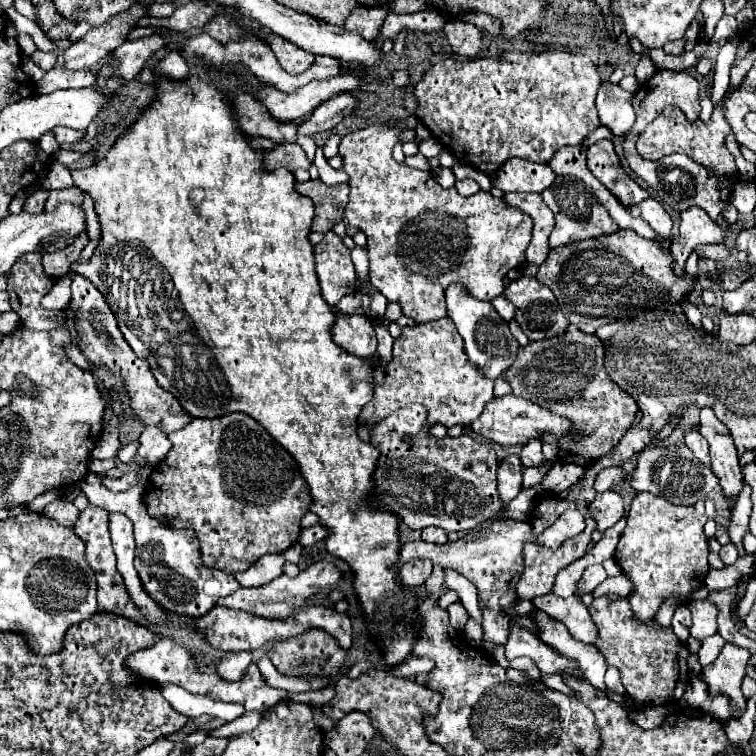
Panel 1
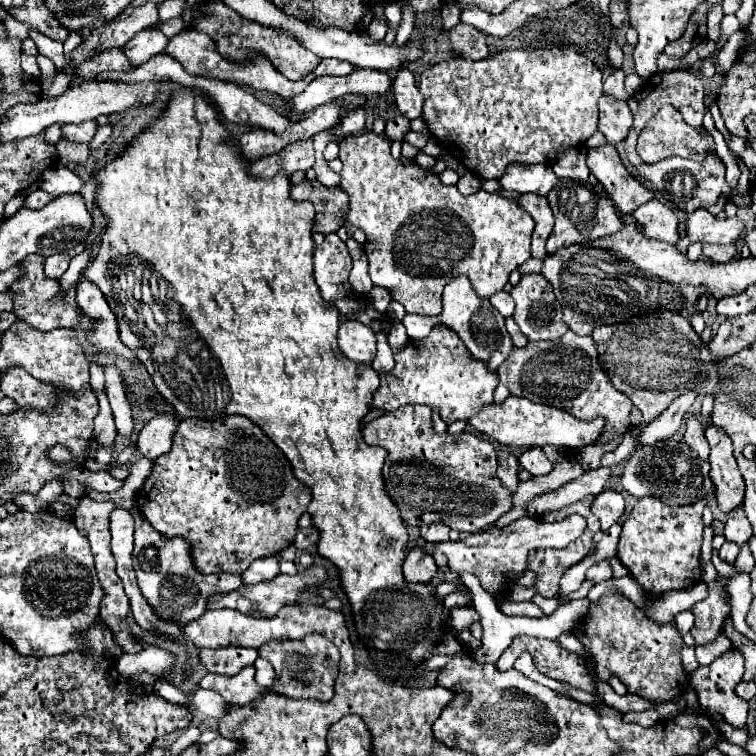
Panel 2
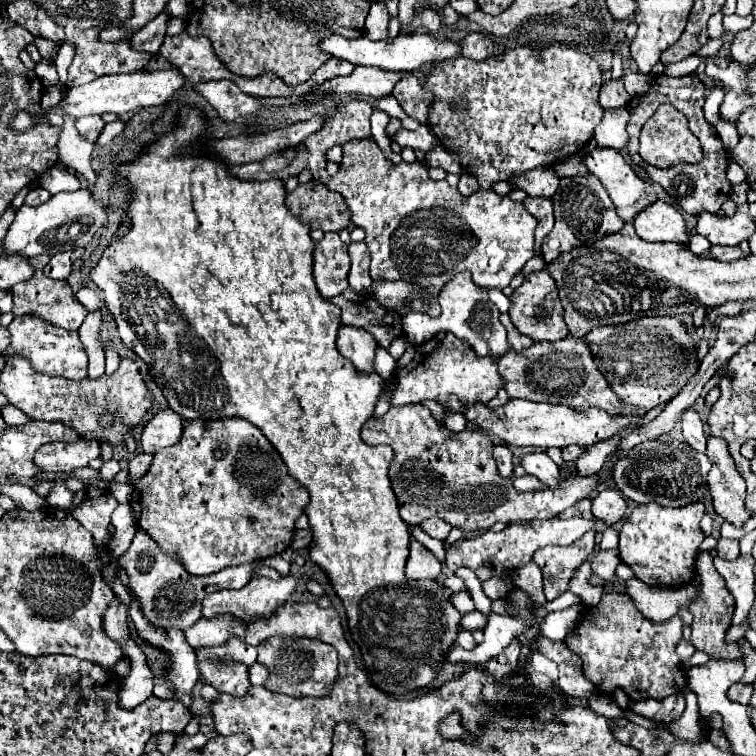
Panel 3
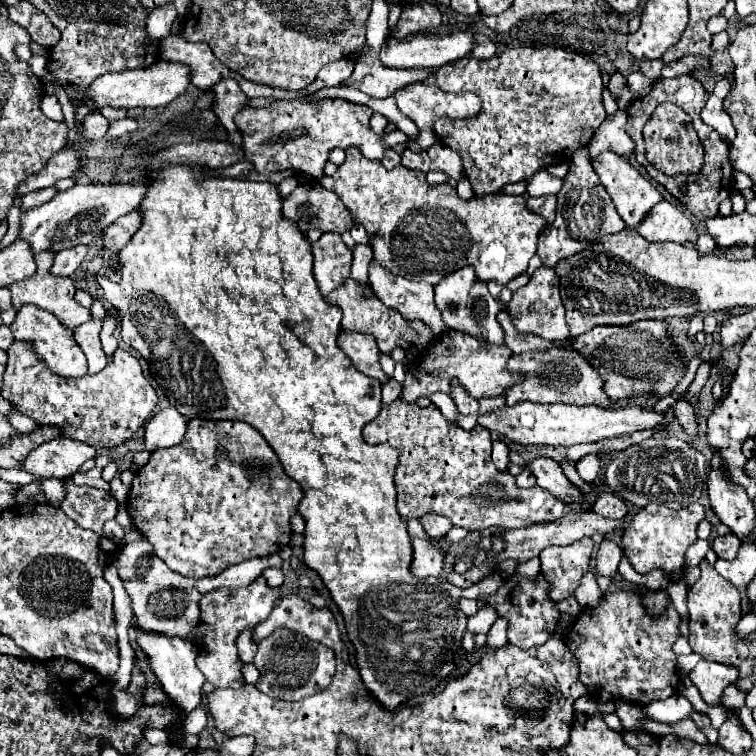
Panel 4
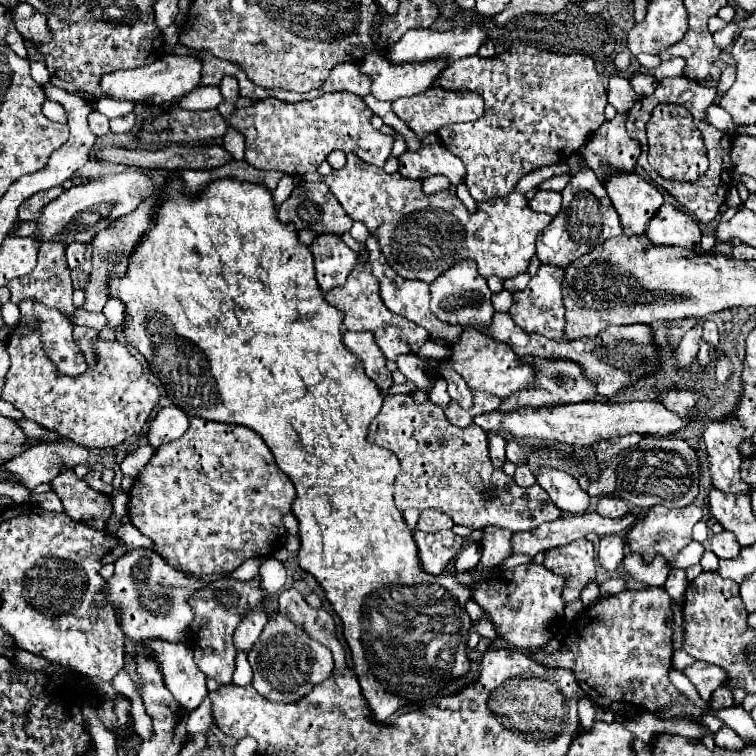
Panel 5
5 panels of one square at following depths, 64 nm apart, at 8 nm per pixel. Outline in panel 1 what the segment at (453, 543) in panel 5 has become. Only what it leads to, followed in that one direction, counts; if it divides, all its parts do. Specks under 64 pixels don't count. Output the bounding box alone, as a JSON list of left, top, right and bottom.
[398,560,432,588]

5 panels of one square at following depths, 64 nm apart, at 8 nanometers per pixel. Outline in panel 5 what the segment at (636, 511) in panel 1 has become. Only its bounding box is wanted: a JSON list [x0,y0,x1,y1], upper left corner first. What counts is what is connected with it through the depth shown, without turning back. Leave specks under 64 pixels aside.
[626,504,702,564]

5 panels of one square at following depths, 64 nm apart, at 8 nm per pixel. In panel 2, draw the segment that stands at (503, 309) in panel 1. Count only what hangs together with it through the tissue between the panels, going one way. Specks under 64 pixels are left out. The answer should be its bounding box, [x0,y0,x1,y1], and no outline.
[490,292,514,318]

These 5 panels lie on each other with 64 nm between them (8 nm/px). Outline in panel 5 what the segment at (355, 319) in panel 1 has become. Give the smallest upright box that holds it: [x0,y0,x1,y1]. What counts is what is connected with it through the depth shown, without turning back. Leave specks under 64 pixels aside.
[342,332,392,388]

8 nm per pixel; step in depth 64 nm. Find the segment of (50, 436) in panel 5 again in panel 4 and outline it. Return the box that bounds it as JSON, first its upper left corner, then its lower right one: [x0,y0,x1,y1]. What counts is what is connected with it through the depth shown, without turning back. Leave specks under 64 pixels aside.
[8,410,36,432]

